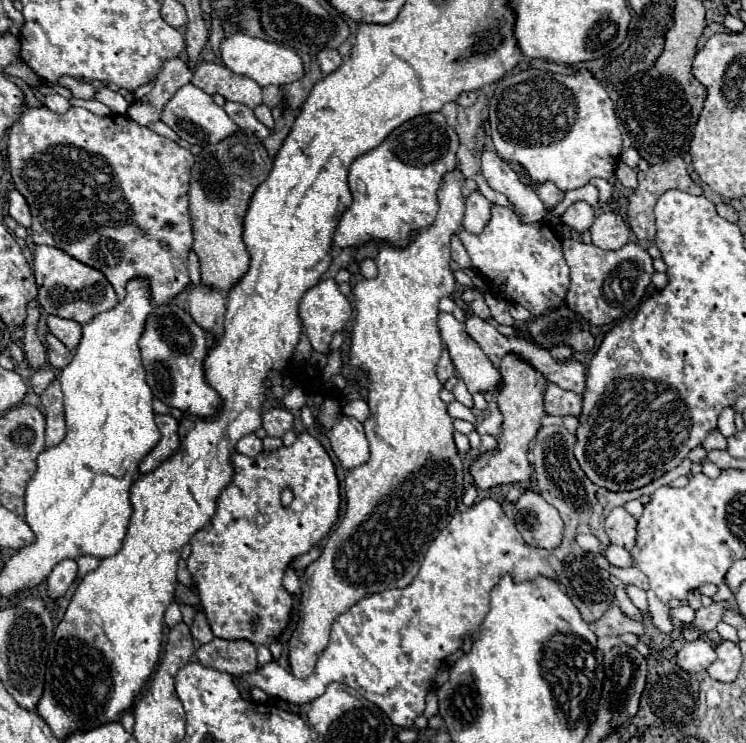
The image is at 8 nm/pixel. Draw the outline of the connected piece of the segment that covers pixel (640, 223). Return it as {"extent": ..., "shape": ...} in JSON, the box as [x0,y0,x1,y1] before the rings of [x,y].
{"extent":[627,157,703,239],"shape":[[[675,157],[669,163],[657,163],[651,165],[647,171],[639,171],[639,187],[627,197],[629,199],[629,225],[633,229],[633,233],[637,235],[637,239],[655,239],[655,215],[653,215],[653,207],[655,201],[659,199],[659,195],[663,195],[667,189],[683,189],[691,195],[703,195],[703,189],[691,179],[689,171],[687,171],[687,163],[683,157]]]}

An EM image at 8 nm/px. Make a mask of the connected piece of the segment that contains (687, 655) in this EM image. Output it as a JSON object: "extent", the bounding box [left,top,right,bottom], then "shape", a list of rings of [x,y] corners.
{"extent":[677,639,717,673],"shape":[[[695,639],[683,645],[683,649],[677,653],[677,663],[681,669],[689,673],[699,673],[705,671],[713,661],[717,659],[715,647],[707,639]]]}

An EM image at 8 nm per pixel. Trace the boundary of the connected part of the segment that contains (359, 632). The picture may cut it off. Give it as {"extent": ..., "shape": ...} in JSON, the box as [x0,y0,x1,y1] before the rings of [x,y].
{"extent":[245,499,555,727],"shape":[[[481,499],[467,511],[455,513],[449,525],[435,537],[411,585],[369,595],[335,619],[331,627],[331,641],[321,653],[317,671],[313,675],[307,679],[297,679],[293,673],[285,671],[273,661],[245,675],[247,689],[257,687],[271,697],[279,697],[293,705],[305,705],[323,695],[329,683],[337,681],[355,689],[367,701],[375,703],[395,725],[413,727],[413,721],[425,711],[425,695],[431,689],[443,659],[463,645],[463,637],[467,633],[473,639],[477,637],[479,625],[489,611],[489,593],[507,573],[515,581],[527,581],[537,575],[555,579],[555,573],[549,565],[549,551],[527,545],[515,523],[503,513],[501,505],[495,499]]]}

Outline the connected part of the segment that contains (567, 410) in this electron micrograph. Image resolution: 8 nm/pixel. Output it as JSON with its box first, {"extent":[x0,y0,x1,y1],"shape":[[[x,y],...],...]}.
{"extent":[543,383,581,417],"shape":[[[547,383],[543,401],[545,401],[545,411],[551,415],[559,415],[559,417],[575,415],[577,417],[581,413],[581,395],[573,391],[565,391],[557,387],[555,383]]]}

